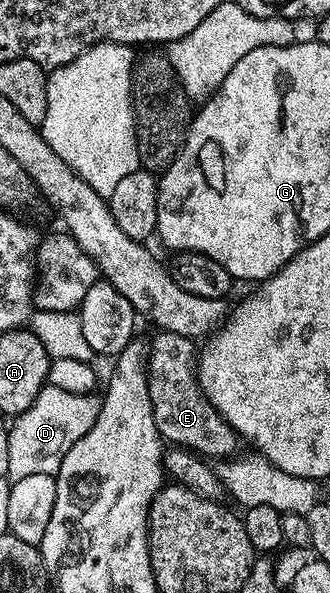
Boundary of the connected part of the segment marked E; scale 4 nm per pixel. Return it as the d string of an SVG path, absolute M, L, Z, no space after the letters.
M157 330L154 335L148 348L149 391L155 428L161 433L162 439L174 447L187 449L209 460L232 459L238 453L239 435L205 399L205 393L197 382L194 339L166 330Z

